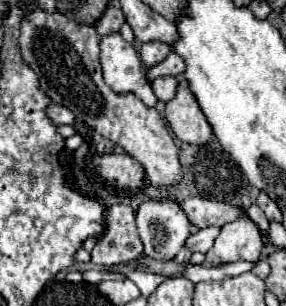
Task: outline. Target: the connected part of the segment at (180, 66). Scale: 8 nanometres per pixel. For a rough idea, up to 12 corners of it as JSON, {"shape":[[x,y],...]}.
{"shape":[[172,51],[146,73],[152,83],[158,77],[180,75],[184,61]]}

